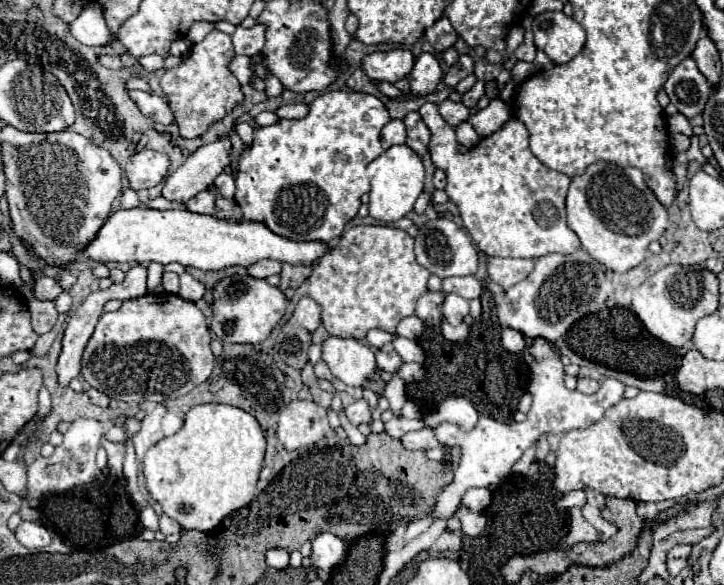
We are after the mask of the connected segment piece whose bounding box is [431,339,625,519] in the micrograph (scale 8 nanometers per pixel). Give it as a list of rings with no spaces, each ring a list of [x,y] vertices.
[[[533,339],[533,343],[527,345],[525,351],[531,353],[537,361],[529,365],[529,369],[531,369],[529,391],[533,395],[533,405],[531,405],[531,411],[527,413],[527,419],[523,423],[515,423],[515,421],[499,423],[491,417],[481,417],[473,431],[461,431],[453,423],[441,423],[435,429],[439,443],[445,443],[449,447],[459,445],[463,455],[461,455],[459,467],[455,471],[453,483],[437,497],[437,503],[435,503],[431,517],[449,519],[453,513],[457,513],[461,499],[463,499],[467,489],[485,487],[491,483],[505,481],[511,473],[511,465],[523,455],[525,449],[529,449],[539,439],[539,435],[543,435],[543,433],[565,433],[571,429],[585,429],[585,427],[597,423],[611,405],[615,405],[623,399],[625,385],[619,383],[617,379],[603,381],[595,395],[583,395],[577,390],[567,389],[563,385],[565,373],[563,373],[563,363],[559,361],[559,353],[545,339]]]

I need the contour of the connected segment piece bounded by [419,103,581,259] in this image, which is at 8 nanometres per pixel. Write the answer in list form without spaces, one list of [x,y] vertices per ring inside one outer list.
[[[435,103],[419,109],[425,125],[431,129],[431,161],[447,175],[447,195],[459,207],[463,225],[477,247],[489,257],[529,257],[537,259],[549,253],[573,253],[581,247],[579,237],[565,221],[565,195],[571,177],[547,169],[531,151],[527,129],[509,119],[499,131],[481,139],[467,153],[459,153],[455,131],[439,115]]]

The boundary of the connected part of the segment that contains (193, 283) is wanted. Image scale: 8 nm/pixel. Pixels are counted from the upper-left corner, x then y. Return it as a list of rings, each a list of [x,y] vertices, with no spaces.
[[[183,273],[181,275],[181,289],[179,289],[179,295],[187,301],[199,301],[205,293],[205,285],[199,283],[197,279],[193,279],[189,273]]]

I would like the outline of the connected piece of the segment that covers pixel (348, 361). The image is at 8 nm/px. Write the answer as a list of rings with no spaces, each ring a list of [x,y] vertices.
[[[329,337],[323,343],[323,361],[345,385],[363,387],[377,371],[375,353],[357,339]]]

